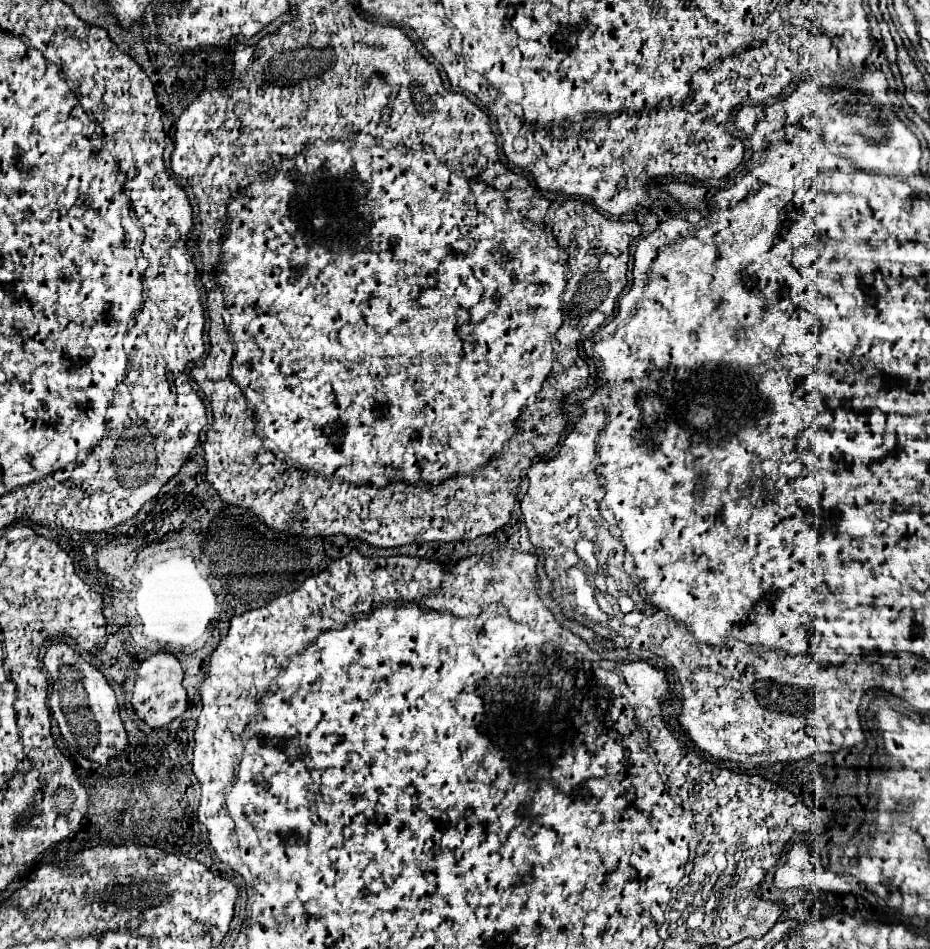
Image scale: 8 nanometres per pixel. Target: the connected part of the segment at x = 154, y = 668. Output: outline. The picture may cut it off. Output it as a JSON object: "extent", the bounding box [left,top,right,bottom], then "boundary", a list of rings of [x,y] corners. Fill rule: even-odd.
{"extent":[130,652,188,728],"boundary":[[[158,652],[140,664],[138,678],[134,684],[134,694],[130,700],[136,714],[140,716],[140,720],[144,720],[152,728],[162,728],[188,710],[186,690],[182,686],[182,676],[184,674],[182,674],[180,660],[170,652]]]}

